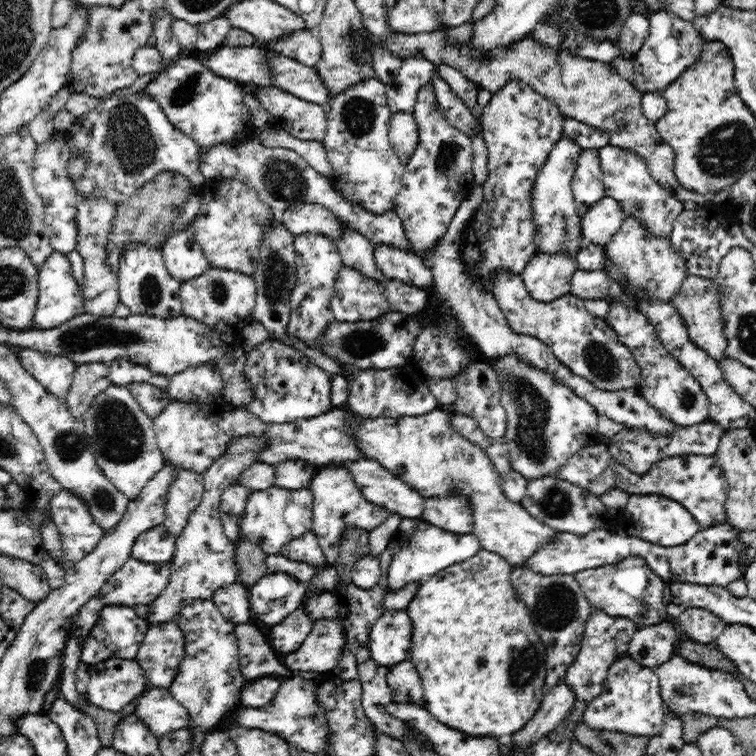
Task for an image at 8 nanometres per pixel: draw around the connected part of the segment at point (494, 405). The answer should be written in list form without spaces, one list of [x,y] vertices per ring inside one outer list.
[[[483,359],[474,360],[451,380],[454,381],[458,398],[446,412],[452,416],[464,415],[474,418],[474,421],[478,423],[478,428],[482,429],[488,438],[502,440],[507,427],[507,415],[505,408],[501,405],[502,384],[498,381],[498,373],[492,364]]]

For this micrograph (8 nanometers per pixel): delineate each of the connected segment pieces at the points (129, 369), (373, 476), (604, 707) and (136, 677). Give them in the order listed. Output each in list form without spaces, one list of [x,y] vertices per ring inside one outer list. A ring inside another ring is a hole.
[[[115,358],[109,365],[109,379],[114,385],[129,385],[147,382],[161,389],[166,389],[170,375],[156,374],[144,365],[133,363],[126,358]]]
[[[362,458],[356,462],[348,460],[340,465],[344,465],[352,473],[354,483],[358,485],[366,500],[392,514],[421,520],[425,498],[378,461]]]
[[[626,656],[610,666],[604,693],[587,704],[582,720],[592,730],[612,730],[650,738],[662,732],[666,712],[655,668],[644,667]]]
[[[108,658],[106,662],[90,665],[90,681],[87,696],[90,703],[104,710],[118,712],[124,706],[136,699],[148,686],[144,671],[136,660],[121,660]]]

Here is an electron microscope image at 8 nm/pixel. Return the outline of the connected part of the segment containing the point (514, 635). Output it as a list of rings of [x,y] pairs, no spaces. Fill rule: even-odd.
[[[481,548],[472,558],[439,570],[428,579],[422,580],[414,598],[405,608],[413,627],[409,660],[416,666],[422,680],[422,687],[424,688],[423,707],[440,722],[474,737],[496,737],[504,741],[531,720],[538,708],[541,707],[546,694],[546,650],[535,630],[533,620],[530,619],[527,606],[522,599],[518,598],[516,590],[510,583],[513,568],[514,566],[502,555]]]

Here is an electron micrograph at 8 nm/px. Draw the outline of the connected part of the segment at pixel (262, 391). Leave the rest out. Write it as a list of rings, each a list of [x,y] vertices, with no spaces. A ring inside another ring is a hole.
[[[269,338],[252,348],[246,357],[244,374],[247,382],[251,382],[254,400],[242,407],[260,421],[296,422],[322,416],[335,408],[330,402],[330,374],[297,348],[280,339]]]

